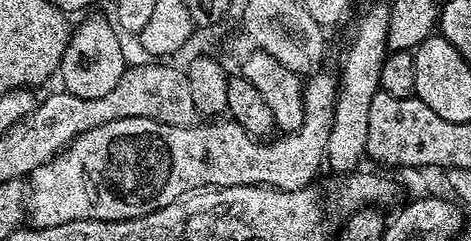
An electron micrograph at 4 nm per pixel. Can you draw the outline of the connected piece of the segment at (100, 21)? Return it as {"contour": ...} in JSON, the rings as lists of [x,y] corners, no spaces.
{"contour":[[[83,16],[79,20],[83,21],[71,32],[60,66],[61,88],[80,99],[100,99],[100,95],[108,95],[108,91],[120,83],[128,68],[126,53],[122,50],[123,38],[112,24],[111,18],[109,21],[106,17],[90,16]]]}

